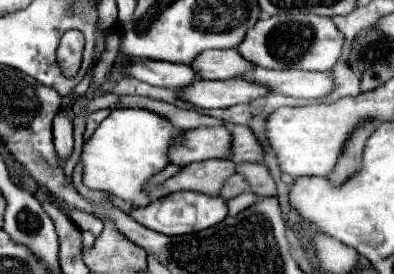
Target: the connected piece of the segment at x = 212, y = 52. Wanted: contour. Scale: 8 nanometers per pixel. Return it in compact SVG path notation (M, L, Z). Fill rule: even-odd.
M209 49L199 53L191 63L191 69L201 79L233 79L247 69L253 69L235 49Z

